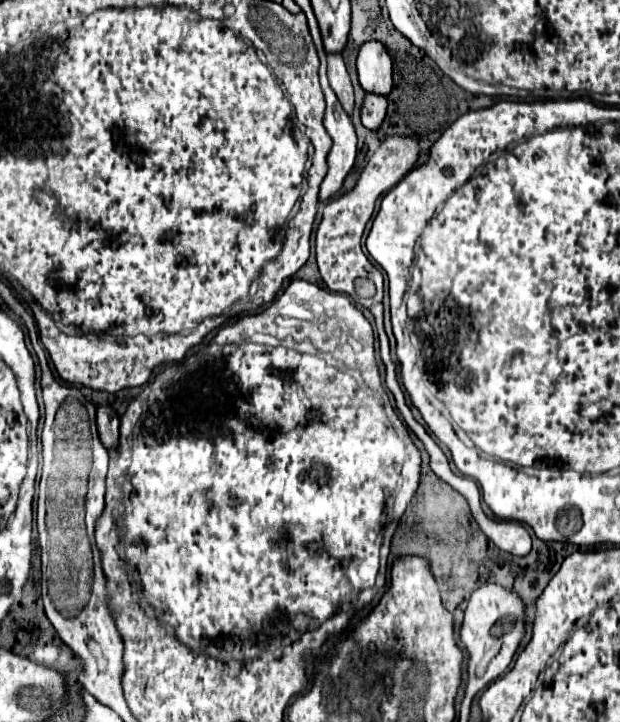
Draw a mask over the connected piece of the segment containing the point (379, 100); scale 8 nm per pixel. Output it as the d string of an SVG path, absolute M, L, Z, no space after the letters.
M366 95L362 105L362 125L370 131L378 131L384 117L386 117L386 97Z

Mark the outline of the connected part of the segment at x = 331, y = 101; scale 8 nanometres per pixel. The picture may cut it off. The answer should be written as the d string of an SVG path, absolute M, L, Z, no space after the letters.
M308 13L308 27L310 27L310 33L312 33L312 39L316 43L316 49L318 49L318 57L320 57L320 83L322 83L322 91L326 95L326 115L324 115L324 127L328 131L328 135L332 137L334 145L328 153L328 173L320 185L320 193L318 193L318 199L320 201L326 201L330 199L334 193L338 193L342 189L342 183L346 179L346 175L350 173L354 161L356 161L356 133L354 133L354 125L350 121L350 117L346 115L346 111L342 111L342 105L338 103L338 97L334 95L332 87L328 85L328 77L326 77L326 51L324 51L324 45L322 45L322 37L320 37L320 29L318 29L318 23L314 19L314 13Z

